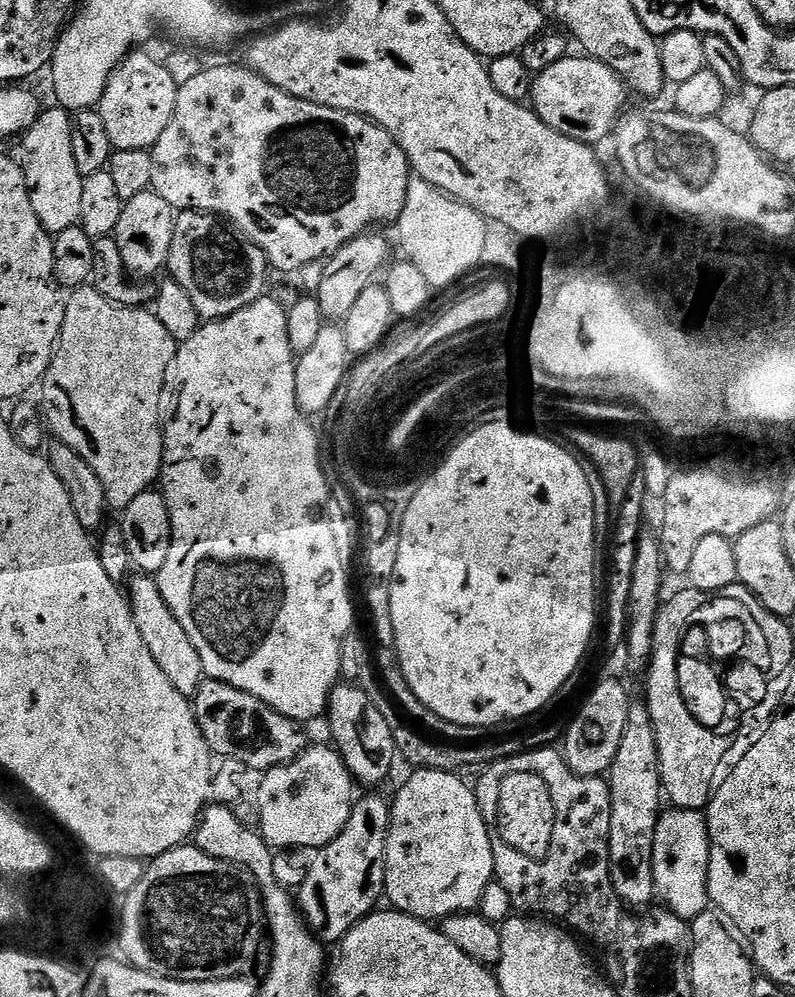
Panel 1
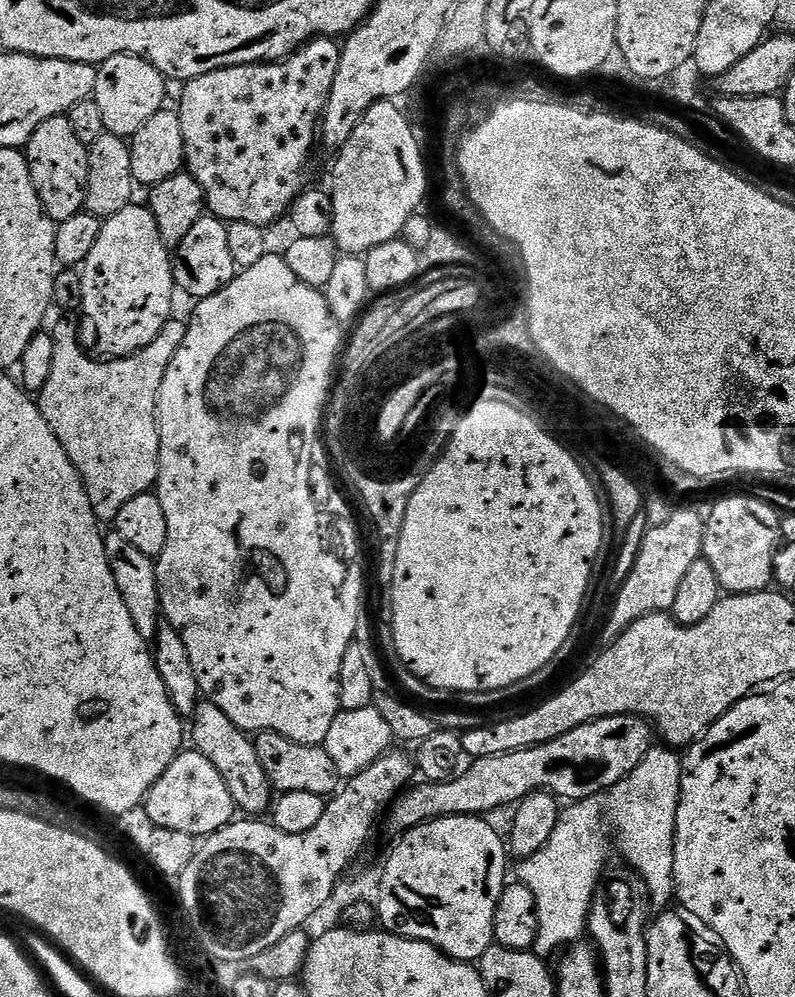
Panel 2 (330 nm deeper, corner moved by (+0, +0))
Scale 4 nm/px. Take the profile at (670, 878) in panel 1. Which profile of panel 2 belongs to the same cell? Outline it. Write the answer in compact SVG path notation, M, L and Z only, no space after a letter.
M652 747L646 758L642 758L642 762L638 762L638 766L634 766L634 770L630 770L622 782L609 788L603 795L569 803L560 813L558 826L554 826L554 834L550 834L550 842L546 842L538 854L519 861L519 883L525 884L534 894L538 910L538 938L534 949L537 956L555 957L561 950L585 939L588 911L596 889L602 883L604 863L608 860L604 816L616 835L616 848L628 863L625 865L648 888L649 901L653 905L664 904L660 906L673 903L676 891L674 842L684 764L677 749Z

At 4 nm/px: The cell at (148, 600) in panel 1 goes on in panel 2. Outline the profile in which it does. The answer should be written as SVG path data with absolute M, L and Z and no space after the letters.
M201 699L196 707L196 713L190 718L190 744L195 751L210 758L214 770L222 774L222 782L226 782L226 790L230 790L230 798L241 813L264 814L269 811L274 800L274 789L266 778L266 770L262 770L262 762L258 762L255 743L249 733L230 722L230 718L226 718L214 702Z

